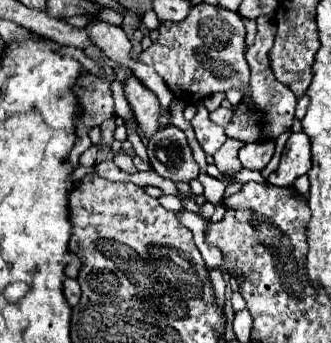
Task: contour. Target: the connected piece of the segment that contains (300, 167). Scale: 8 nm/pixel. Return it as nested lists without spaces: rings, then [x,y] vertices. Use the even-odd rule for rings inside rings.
[[[291,132],[285,150],[281,154],[279,168],[269,174],[267,182],[273,186],[291,186],[301,174],[311,168],[311,140],[303,132]]]

